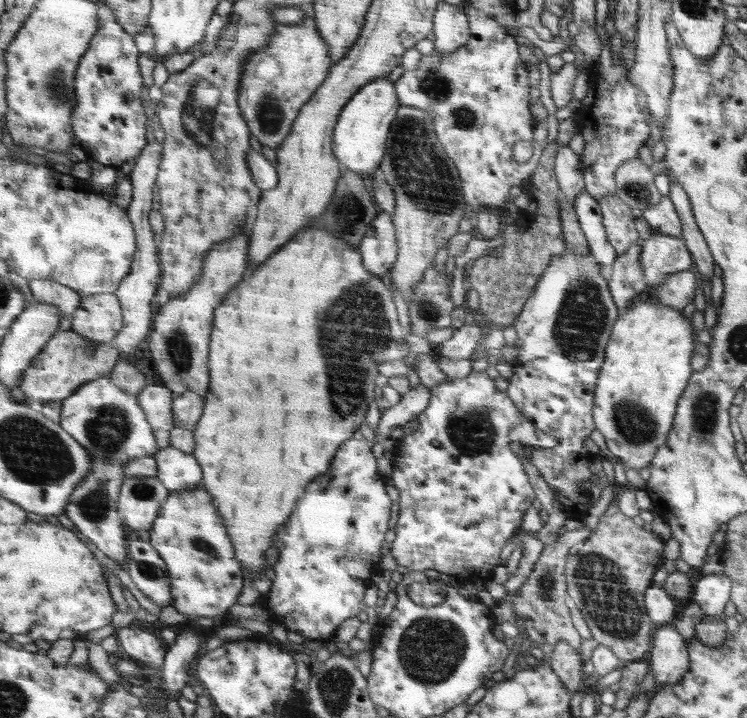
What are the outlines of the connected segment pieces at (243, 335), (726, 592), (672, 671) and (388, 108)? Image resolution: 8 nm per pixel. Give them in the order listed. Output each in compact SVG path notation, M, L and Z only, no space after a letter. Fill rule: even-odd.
M314 218L312 225L298 231L292 240L286 243L286 248L282 248L282 252L280 250L273 252L274 256L270 256L270 260L266 259L265 263L260 263L252 269L249 276L240 280L226 294L220 306L214 309L214 330L210 337L210 364L208 364L210 368L214 368L214 384L210 384L208 392L204 394L206 398L204 414L192 430L195 438L192 454L197 457L198 464L203 470L204 479L200 486L210 494L212 502L223 518L235 548L235 557L246 563L243 569L248 570L253 577L255 572L264 569L267 564L266 552L274 548L273 536L278 526L282 526L290 516L290 512L294 510L294 502L300 496L304 496L306 486L318 474L329 470L333 456L336 456L336 451L343 442L350 442L354 440L354 436L358 436L358 432L362 433L362 425L367 424L366 416L370 416L370 408L374 408L374 401L378 402L378 367L382 363L403 360L406 356L410 356L411 332L407 330L406 324L402 324L402 316L398 316L398 300L394 300L394 292L390 290L390 284L386 284L386 280L367 271L359 248L326 232L323 222L319 219Z
M723 572L700 576L693 585L694 601L706 617L720 616L731 597L731 580Z
M671 621L660 624L654 636L650 656L650 669L655 681L662 685L678 682L689 667L686 641L676 632Z
M388 75L365 84L345 104L333 131L333 153L342 169L345 167L359 174L363 179L370 174L378 176L379 164L384 157L386 139L389 137L392 121L400 106L397 88Z

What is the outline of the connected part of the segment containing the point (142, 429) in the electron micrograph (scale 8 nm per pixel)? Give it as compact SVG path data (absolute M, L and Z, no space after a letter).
M110 374L100 380L90 382L80 388L70 399L64 400L63 420L60 424L90 451L90 456L93 456L93 464L95 464L93 471L82 482L82 486L76 488L72 502L66 506L65 514L103 553L121 564L128 558L128 548L124 548L124 546L128 546L128 532L126 532L126 524L124 524L125 518L121 515L119 508L122 485L127 479L125 464L129 464L136 458L156 455L158 444L156 436L146 420L145 412L142 412L139 400L136 400L136 396L130 396L116 382L112 382L112 376L113 374Z

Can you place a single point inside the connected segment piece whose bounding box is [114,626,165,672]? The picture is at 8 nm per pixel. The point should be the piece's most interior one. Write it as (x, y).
(143, 646)

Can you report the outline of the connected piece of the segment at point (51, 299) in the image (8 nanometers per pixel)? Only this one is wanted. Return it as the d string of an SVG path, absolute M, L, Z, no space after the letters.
M53 280L31 281L30 288L39 303L55 304L63 312L63 318L73 317L81 308L84 299L84 296L71 286Z

